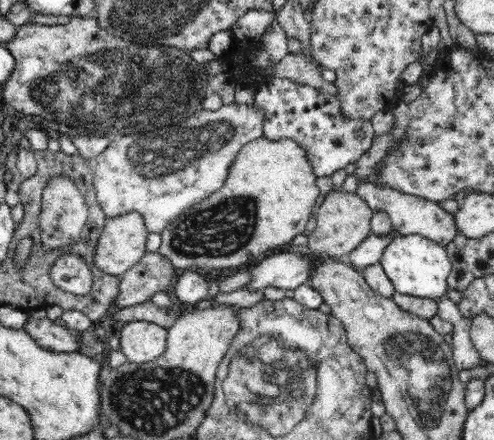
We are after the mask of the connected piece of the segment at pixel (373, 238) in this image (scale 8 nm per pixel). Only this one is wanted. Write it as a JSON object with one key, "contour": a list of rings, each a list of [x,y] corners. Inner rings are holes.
{"contour":[[[395,228],[391,230],[390,234],[384,236],[371,234],[348,255],[348,260],[361,269],[380,264],[384,251],[386,251],[388,245],[390,245],[394,239],[398,239],[398,237],[402,237],[402,234]]]}

